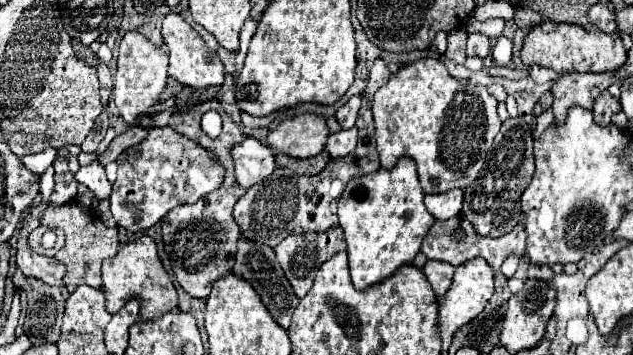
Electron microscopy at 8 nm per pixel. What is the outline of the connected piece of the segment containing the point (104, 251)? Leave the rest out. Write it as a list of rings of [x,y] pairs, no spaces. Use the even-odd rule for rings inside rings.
[[[75,201],[69,205],[61,205],[57,209],[47,209],[41,219],[41,225],[47,229],[61,229],[65,235],[65,245],[55,253],[55,259],[65,265],[63,283],[69,293],[75,291],[77,285],[89,285],[101,289],[101,263],[117,255],[119,249],[119,233],[117,229],[109,229],[95,213],[83,211]]]

